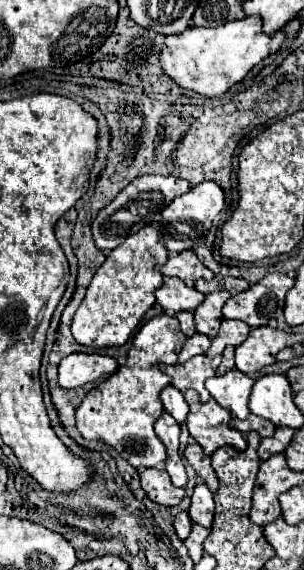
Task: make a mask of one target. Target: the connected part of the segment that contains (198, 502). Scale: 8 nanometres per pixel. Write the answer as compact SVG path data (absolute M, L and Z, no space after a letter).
M204 483L196 485L196 489L192 493L192 505L188 509L188 515L192 517L194 523L198 523L202 527L212 525L214 501L212 501L212 491L208 489L208 485L204 485Z

